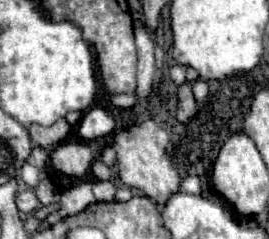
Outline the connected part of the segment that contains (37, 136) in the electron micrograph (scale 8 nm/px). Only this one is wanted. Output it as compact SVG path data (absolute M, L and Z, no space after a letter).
M61 118L53 126L31 124L29 126L29 136L31 136L33 144L37 144L41 148L53 148L53 146L57 146L67 136L69 130L71 130L71 126L67 124L65 118Z

